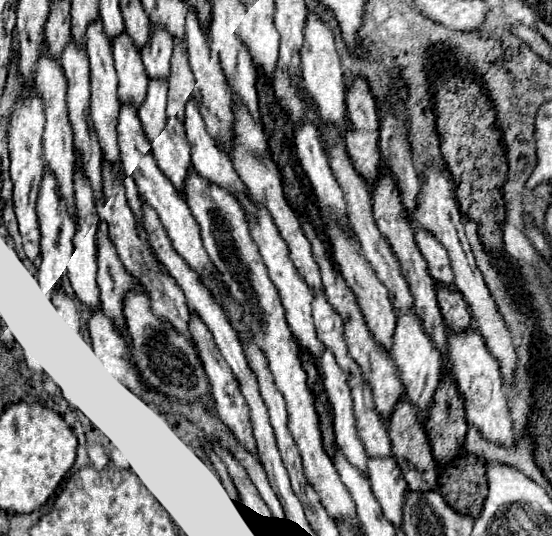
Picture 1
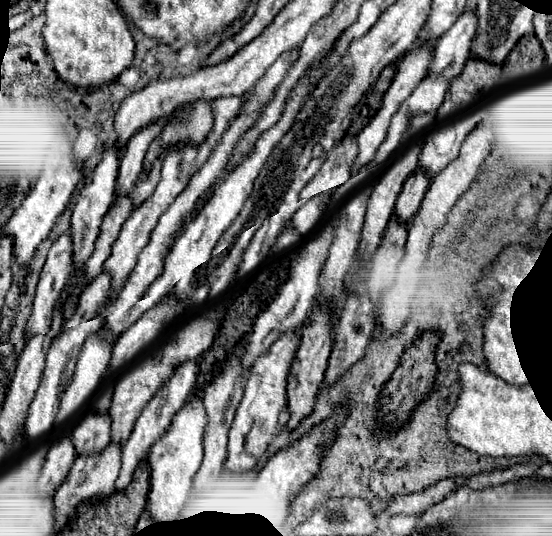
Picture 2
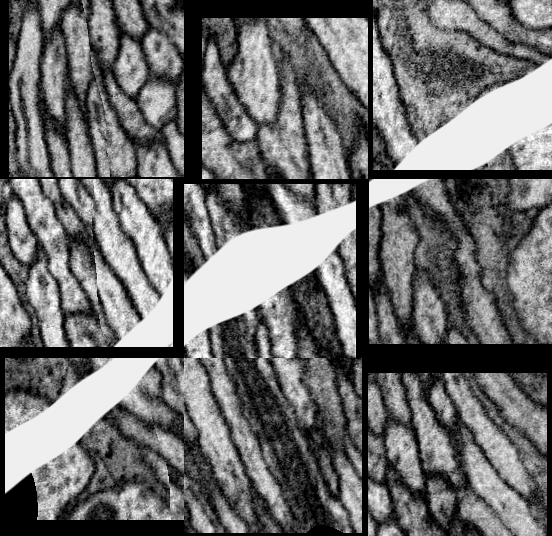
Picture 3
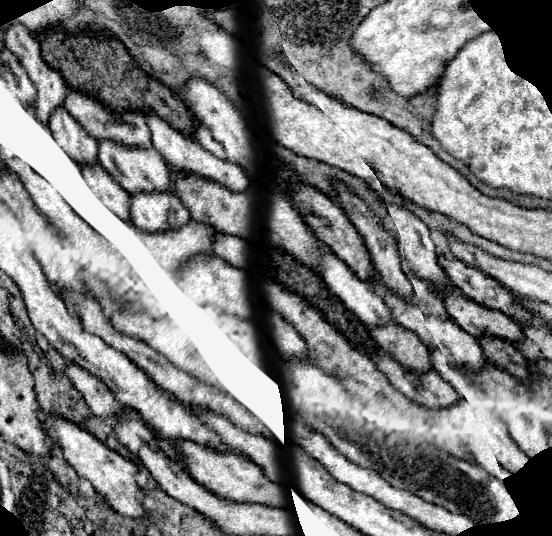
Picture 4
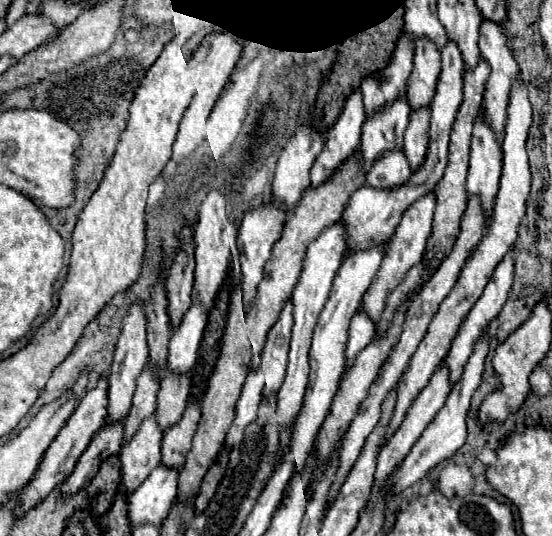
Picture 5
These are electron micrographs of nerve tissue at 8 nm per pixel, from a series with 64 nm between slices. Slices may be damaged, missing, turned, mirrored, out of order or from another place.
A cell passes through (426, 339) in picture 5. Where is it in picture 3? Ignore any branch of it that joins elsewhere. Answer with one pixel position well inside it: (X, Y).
(35, 166)

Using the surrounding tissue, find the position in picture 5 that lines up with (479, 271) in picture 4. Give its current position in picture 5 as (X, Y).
(89, 391)

